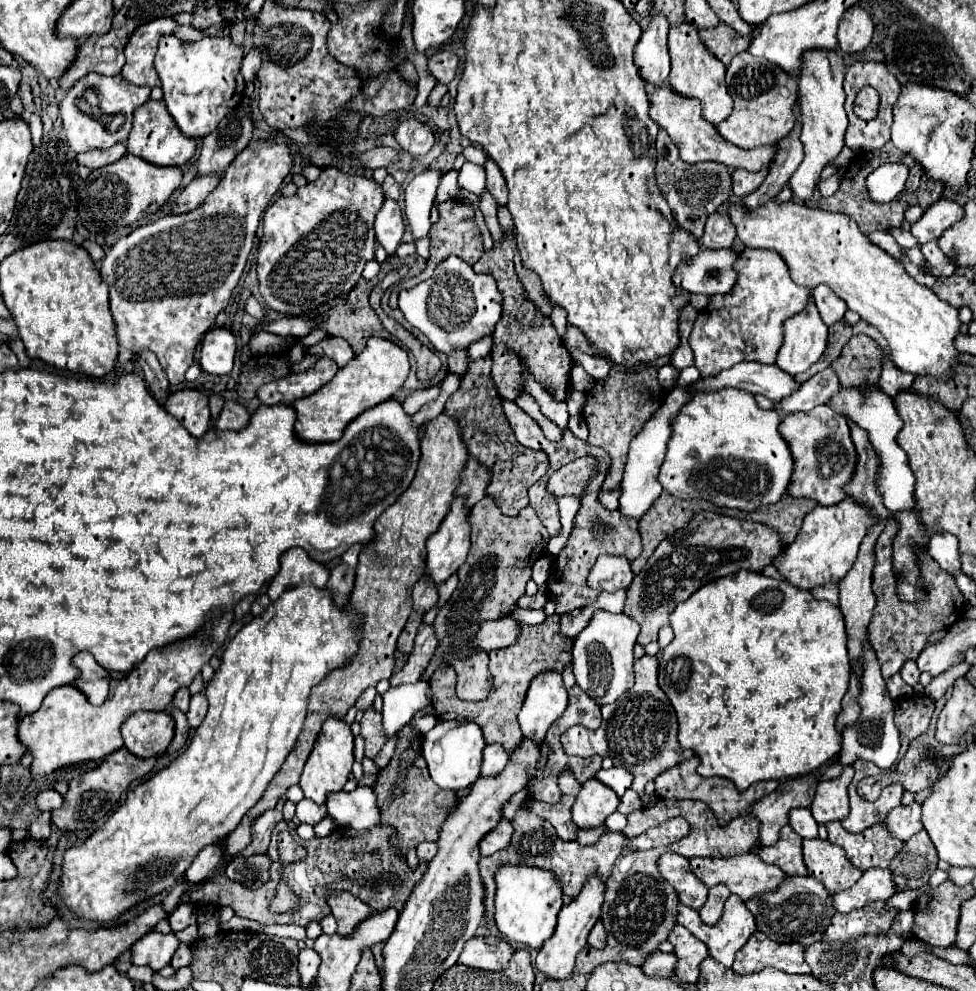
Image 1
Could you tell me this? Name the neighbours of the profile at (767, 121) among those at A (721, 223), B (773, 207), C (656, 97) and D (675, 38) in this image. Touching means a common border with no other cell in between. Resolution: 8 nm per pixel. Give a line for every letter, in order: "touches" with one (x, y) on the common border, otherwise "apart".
A: apart
B: apart
C: touches (738, 146)
D: touches (731, 111)

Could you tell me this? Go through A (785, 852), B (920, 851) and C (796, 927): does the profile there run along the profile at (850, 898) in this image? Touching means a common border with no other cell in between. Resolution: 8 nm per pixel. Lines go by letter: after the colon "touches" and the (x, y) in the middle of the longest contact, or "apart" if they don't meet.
A: apart
B: touches (893, 878)
C: touches (833, 903)

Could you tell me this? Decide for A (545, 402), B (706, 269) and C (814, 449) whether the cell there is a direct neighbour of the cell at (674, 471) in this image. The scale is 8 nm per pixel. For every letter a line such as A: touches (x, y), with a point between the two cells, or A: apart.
A: apart
B: apart
C: touches (790, 453)

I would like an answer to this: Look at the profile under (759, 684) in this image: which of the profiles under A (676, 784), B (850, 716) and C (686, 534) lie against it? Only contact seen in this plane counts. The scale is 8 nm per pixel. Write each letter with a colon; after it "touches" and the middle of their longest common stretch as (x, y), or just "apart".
A: touches (729, 778)
B: touches (844, 694)
C: touches (706, 584)

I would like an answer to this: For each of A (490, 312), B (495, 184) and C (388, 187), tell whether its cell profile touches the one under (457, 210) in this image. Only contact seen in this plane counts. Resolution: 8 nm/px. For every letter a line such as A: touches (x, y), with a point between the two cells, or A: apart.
A: touches (455, 256)
B: apart
C: apart

